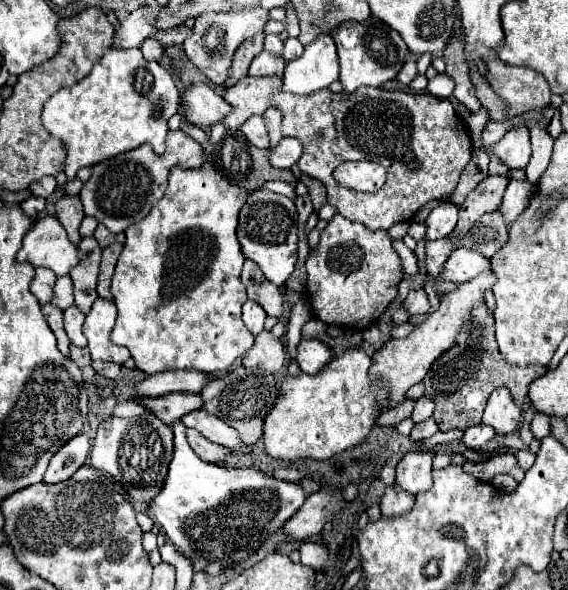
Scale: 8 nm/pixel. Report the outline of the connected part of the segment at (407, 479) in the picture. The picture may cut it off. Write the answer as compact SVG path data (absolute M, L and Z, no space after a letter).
M422 451L406 453L396 467L396 483L416 495L432 487L432 455Z

